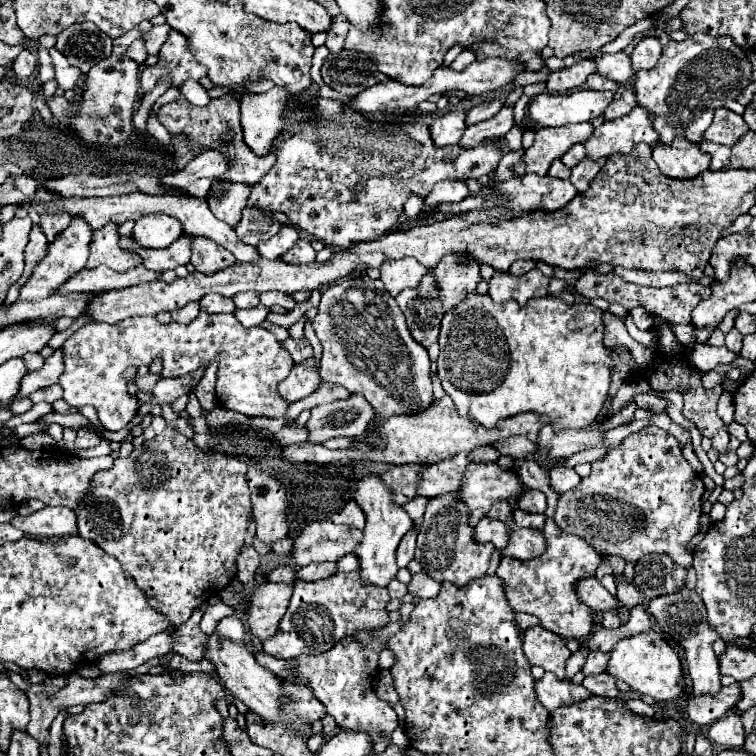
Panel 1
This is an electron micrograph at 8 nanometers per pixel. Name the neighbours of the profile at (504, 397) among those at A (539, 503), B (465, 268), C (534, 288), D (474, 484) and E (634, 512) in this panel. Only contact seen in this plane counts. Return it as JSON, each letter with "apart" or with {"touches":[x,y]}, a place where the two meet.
{"A":"apart","B":{"touches":[460,301]},"C":{"touches":[514,299]},"D":"apart","E":"apart"}

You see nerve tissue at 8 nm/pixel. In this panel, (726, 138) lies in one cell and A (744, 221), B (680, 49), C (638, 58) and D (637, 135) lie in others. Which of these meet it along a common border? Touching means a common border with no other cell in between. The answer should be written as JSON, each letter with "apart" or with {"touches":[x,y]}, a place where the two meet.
{"A":"apart","B":{"touches":[711,120]},"C":"apart","D":"apart"}

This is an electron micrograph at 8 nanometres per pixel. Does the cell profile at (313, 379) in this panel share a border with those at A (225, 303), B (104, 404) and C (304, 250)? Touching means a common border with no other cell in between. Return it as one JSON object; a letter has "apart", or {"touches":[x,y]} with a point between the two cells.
{"A":"apart","B":{"touches":[280,381]},"C":"apart"}

